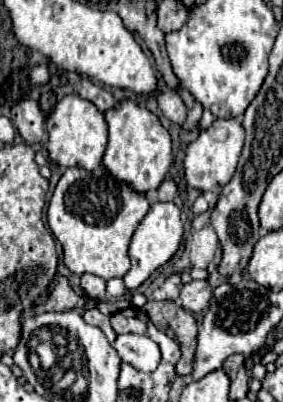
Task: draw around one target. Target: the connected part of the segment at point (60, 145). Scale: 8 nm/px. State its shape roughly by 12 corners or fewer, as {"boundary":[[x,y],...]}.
{"boundary":[[66,95],[48,115],[46,149],[60,167],[92,171],[108,141],[104,115]]}

